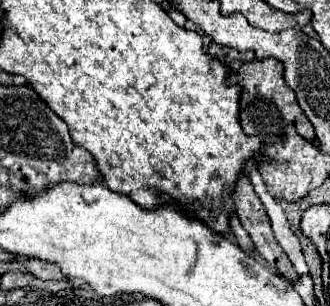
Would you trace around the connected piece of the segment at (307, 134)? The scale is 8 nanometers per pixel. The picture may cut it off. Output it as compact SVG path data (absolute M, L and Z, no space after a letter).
M264 58L264 60L252 60L242 64L242 68L236 72L236 82L242 86L242 100L240 100L240 120L242 128L250 136L258 136L264 146L274 144L282 138L284 128L288 124L296 126L296 132L304 136L306 140L314 140L314 126L308 122L304 112L300 110L294 90L290 90L284 82L284 66L276 58Z

